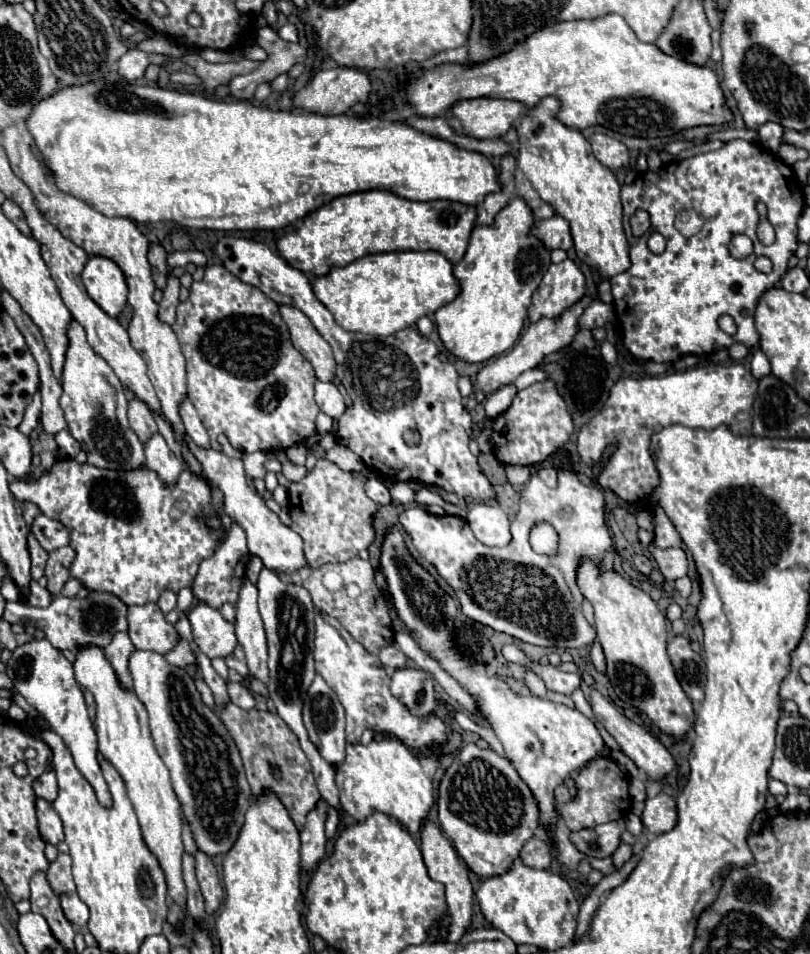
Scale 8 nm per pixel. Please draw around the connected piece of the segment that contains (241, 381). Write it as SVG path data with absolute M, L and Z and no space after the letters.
M213 264L213 266L207 266L205 268L205 276L201 282L193 282L191 284L191 294L189 294L189 300L187 302L181 302L177 306L177 320L173 324L173 332L177 334L179 342L181 342L181 352L187 360L187 396L189 400L193 402L209 438L211 438L211 448L213 450L221 450L221 444L217 442L217 436L219 434L225 434L231 442L233 448L237 448L239 452L257 452L257 450L263 450L263 452L281 452L293 444L301 444L305 438L313 436L317 430L315 430L315 416L319 412L319 406L315 404L313 400L313 384L315 384L315 372L313 372L313 366L311 362L307 362L307 358L303 358L291 344L291 338L289 338L289 332L287 332L287 326L279 314L279 308L277 304L267 298L259 288L251 286L251 284L245 284L241 282L239 278L235 278L225 266L221 264Z

